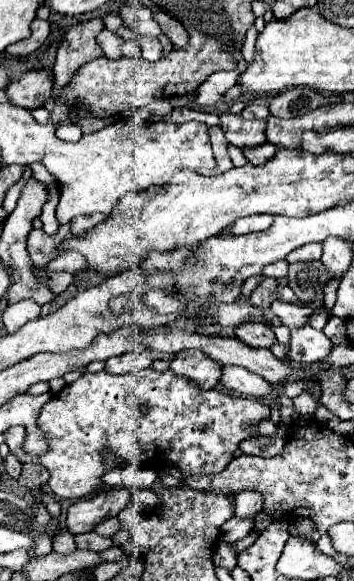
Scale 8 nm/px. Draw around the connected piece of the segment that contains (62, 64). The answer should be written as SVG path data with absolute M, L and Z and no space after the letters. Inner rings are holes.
M92 18L86 22L80 22L76 26L70 26L62 38L62 44L58 48L58 56L54 62L54 90L64 88L74 72L84 64L102 54L96 36L104 30L104 24L100 18Z

